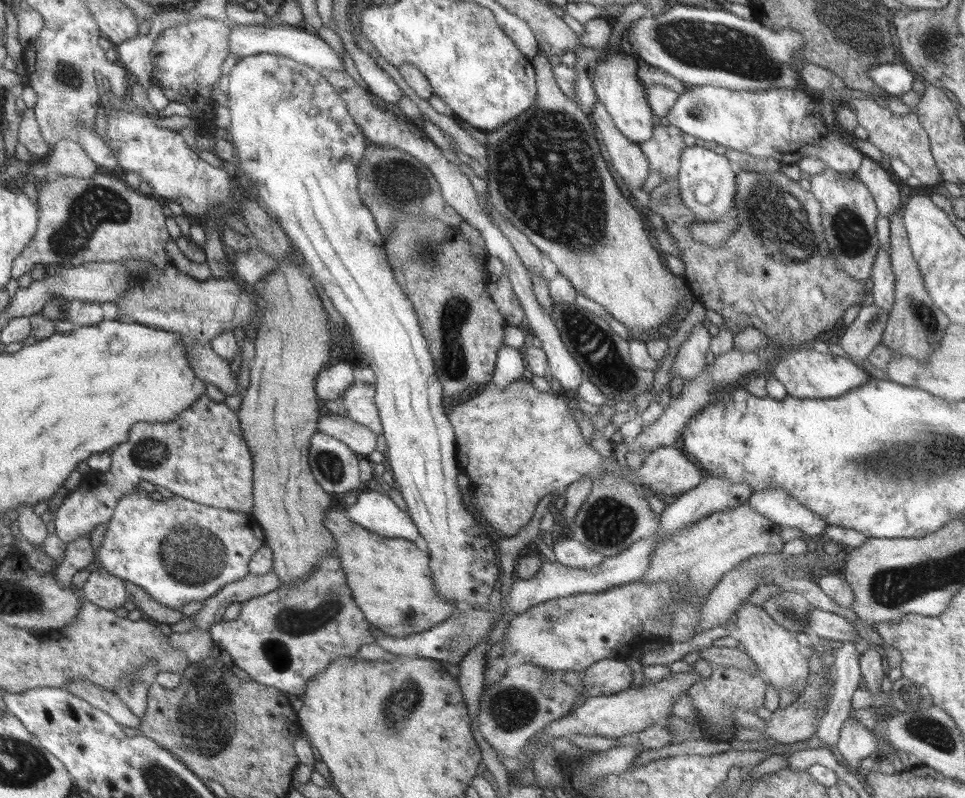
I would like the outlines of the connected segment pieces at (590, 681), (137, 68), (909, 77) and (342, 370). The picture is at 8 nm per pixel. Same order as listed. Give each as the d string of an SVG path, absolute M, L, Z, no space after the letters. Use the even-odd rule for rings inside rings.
M606 658L594 663L584 672L588 697L610 696L633 686L634 672L625 658Z
M151 30L146 35L140 35L114 47L118 62L125 64L126 68L130 68L138 76L140 85L146 91L152 84L152 63L149 54L154 46L156 46L156 33Z
M902 62L880 64L868 70L870 79L883 88L889 96L900 97L913 91L912 83L918 79Z
M338 362L330 368L322 369L317 377L318 395L323 400L336 400L345 394L348 388L354 386L355 366L348 362Z

